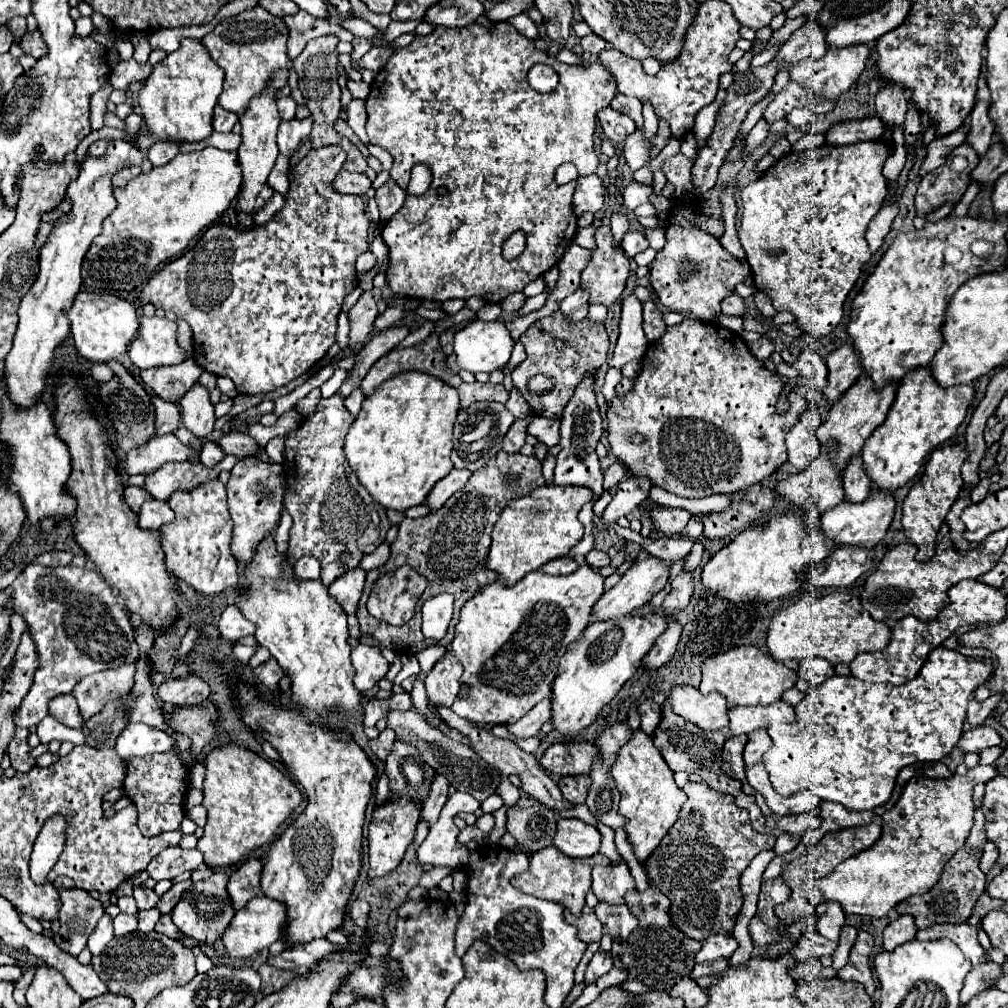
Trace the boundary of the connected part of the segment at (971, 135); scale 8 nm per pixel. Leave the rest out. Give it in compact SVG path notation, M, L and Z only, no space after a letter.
M978 101L974 111L968 117L968 135L966 135L966 143L980 155L984 157L986 151L992 145L992 133L994 133L994 125L988 117L988 103L986 101Z

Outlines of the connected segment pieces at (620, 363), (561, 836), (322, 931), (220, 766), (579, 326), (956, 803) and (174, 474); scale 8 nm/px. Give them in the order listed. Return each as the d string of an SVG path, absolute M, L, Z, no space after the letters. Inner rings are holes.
M628 295L622 301L622 321L620 321L620 337L610 359L610 367L622 369L632 359L642 359L646 353L648 341L642 329L642 303L636 295Z
M558 819L554 845L568 857L590 857L600 851L602 833L580 819Z
M240 687L238 703L242 707L240 715L246 725L256 729L256 733L266 739L280 753L290 775L304 787L308 795L308 805L304 813L274 841L262 869L262 893L286 905L286 927L284 939L288 945L306 945L312 939L324 939L330 931L336 931L344 923L346 905L352 895L354 883L360 873L360 853L362 853L362 825L364 811L372 797L374 765L368 755L344 733L332 733L326 727L316 727L306 723L306 717L282 707L266 705L256 699L254 689Z
M222 745L206 757L204 801L208 821L196 845L204 853L204 863L212 869L224 869L240 863L250 851L266 845L282 827L282 823L302 803L300 789L284 777L264 757L238 747Z
M556 311L550 317L538 319L522 337L522 345L526 347L526 359L512 371L512 381L514 387L520 389L524 399L534 407L536 413L542 413L546 417L560 417L564 405L572 397L572 389L580 383L580 377L592 369L598 371L598 367L606 361L606 351L608 351L608 333L604 329L604 323L592 323L590 319L584 319L582 323L570 323L560 311ZM560 337L564 339L566 347L558 351L552 341ZM534 375L544 375L554 381L552 391L546 393L532 393L528 391L528 381Z
M978 765L969 769L966 777L952 775L948 779L910 779L904 785L898 803L882 815L882 837L872 847L848 857L832 873L822 877L818 881L822 895L828 901L838 901L844 913L886 917L888 911L900 901L916 893L926 893L940 879L946 861L964 845L970 835L976 811L972 803L972 787L978 783L987 783L997 775L992 765Z
M227 455L212 469L204 465L192 465L192 463L164 463L154 473L146 475L144 489L154 497L166 501L174 491L178 489L194 489L196 485L202 485L214 477L218 477L221 471L231 471L236 464L234 455Z

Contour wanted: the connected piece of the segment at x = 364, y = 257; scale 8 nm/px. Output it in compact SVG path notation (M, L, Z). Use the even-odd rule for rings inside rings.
M366 251L366 253L362 253L362 255L356 259L356 269L358 269L360 275L366 273L366 271L370 271L374 265L376 265L376 257L374 257L372 251Z

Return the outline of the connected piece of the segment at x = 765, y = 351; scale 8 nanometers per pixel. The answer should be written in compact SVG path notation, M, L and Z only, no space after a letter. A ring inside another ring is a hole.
M762 337L762 339L756 341L756 343L748 343L748 347L750 347L752 355L754 355L756 359L760 359L760 361L766 361L766 359L770 357L770 353L774 351L774 345L772 345L766 337Z

